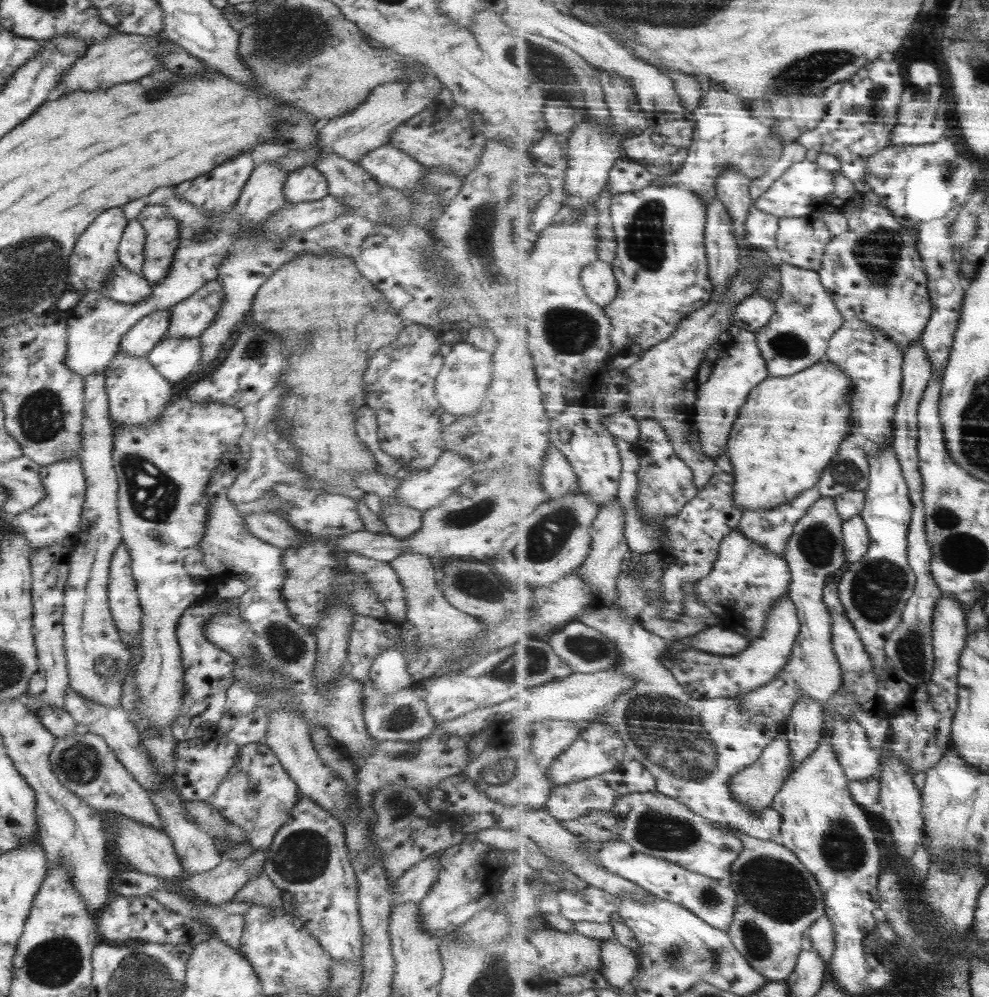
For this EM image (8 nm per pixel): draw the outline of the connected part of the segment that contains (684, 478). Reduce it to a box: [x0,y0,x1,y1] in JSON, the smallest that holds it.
[637,418,699,535]

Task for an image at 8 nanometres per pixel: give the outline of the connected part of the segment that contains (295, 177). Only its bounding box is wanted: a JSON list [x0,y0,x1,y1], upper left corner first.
[283,166,329,202]

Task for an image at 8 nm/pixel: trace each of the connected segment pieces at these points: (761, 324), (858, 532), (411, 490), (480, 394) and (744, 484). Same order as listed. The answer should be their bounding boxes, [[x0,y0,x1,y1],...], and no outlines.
[[736,294,777,332],[845,515,873,569],[395,450,476,511],[435,340,492,418],[727,360,853,511]]

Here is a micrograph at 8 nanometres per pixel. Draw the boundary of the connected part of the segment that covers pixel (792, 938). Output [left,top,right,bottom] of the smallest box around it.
[726,830,837,981]

